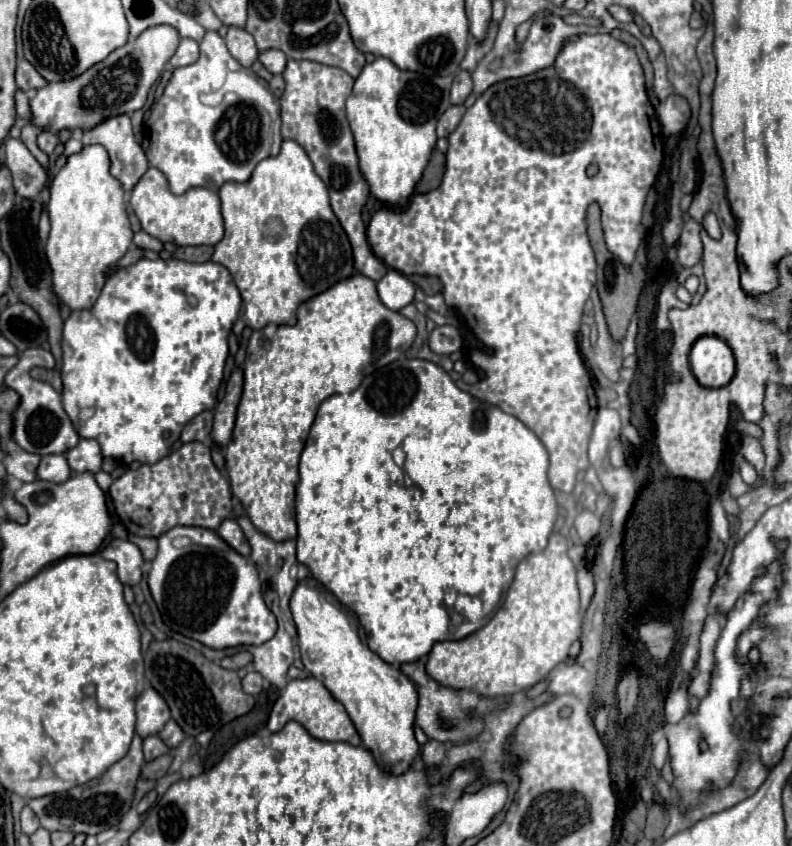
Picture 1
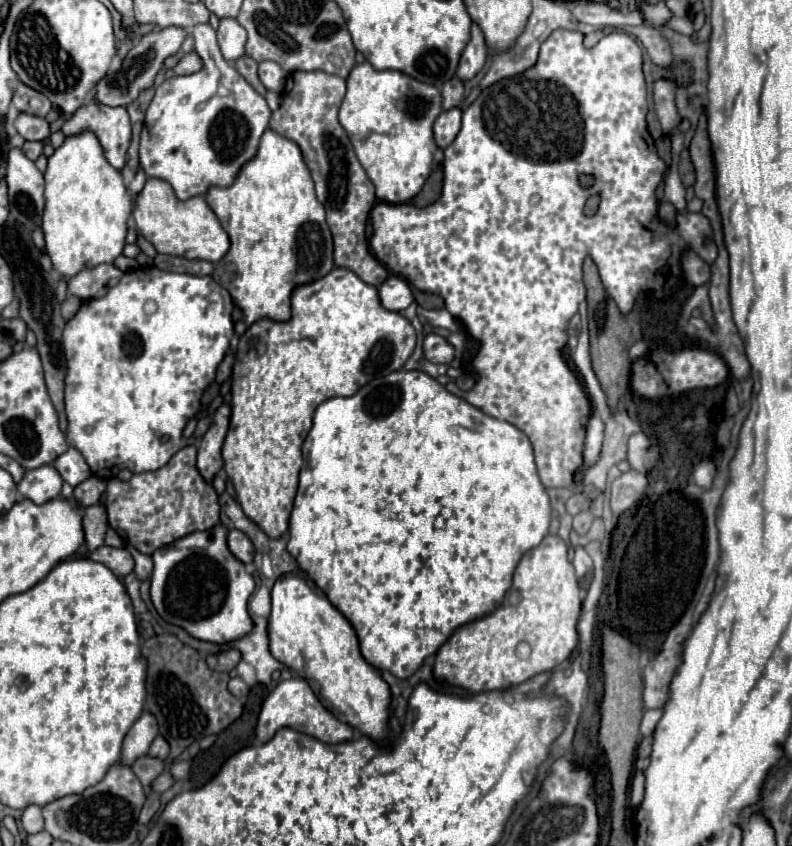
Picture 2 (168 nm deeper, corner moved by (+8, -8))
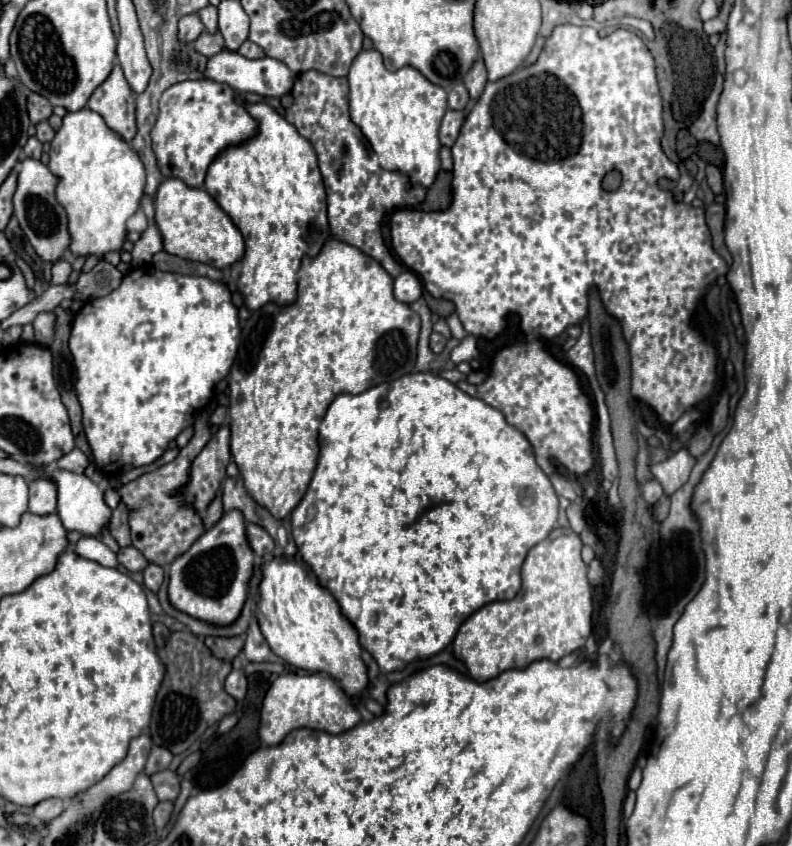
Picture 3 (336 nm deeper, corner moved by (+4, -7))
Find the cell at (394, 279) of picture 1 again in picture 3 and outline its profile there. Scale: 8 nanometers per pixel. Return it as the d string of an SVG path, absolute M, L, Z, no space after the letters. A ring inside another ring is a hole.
M404 271L394 279L394 295L402 303L414 303L422 295L422 283L414 271Z

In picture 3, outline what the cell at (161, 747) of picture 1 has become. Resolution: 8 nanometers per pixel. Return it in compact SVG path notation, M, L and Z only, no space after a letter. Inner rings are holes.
M166 769L166 771L154 773L150 779L160 801L176 801L180 793L180 777L174 771Z

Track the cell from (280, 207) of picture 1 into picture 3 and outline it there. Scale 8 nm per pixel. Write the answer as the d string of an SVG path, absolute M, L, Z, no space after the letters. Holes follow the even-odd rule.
M238 97L238 103L256 119L258 131L250 139L238 145L230 145L218 153L218 157L208 167L204 189L230 215L246 241L244 257L230 267L228 289L238 291L244 297L244 305L248 309L260 309L270 301L286 305L296 299L296 273L300 269L302 257L316 257L330 235L326 219L326 189L318 169L316 151L308 139L296 131L296 127L292 127L276 109L264 101L248 103L246 99Z

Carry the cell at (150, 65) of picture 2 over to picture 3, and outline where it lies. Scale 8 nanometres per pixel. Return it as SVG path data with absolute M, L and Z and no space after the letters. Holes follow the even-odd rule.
M196 13L196 15L184 15L184 17L180 19L180 23L178 23L178 37L180 37L180 41L184 41L184 43L194 41L202 31L204 31L204 25L200 23L198 13Z

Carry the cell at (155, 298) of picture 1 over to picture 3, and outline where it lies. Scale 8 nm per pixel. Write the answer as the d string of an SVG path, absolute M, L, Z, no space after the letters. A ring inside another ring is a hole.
M144 265L144 267L132 269L128 275L124 275L120 287L114 289L110 295L86 301L74 317L68 347L70 347L70 353L74 357L74 367L76 367L76 377L78 377L76 379L76 395L78 395L78 401L82 405L82 423L84 423L84 431L86 431L88 443L90 443L92 453L94 453L96 467L102 473L112 475L112 473L118 473L122 469L122 465L146 467L152 461L156 461L158 457L162 457L168 443L174 441L194 421L194 415L210 401L214 385L230 373L230 367L232 367L234 357L238 353L238 345L240 345L238 309L234 307L230 291L222 281L212 281L208 277L182 275L182 273L164 273L164 271L154 269L152 265Z

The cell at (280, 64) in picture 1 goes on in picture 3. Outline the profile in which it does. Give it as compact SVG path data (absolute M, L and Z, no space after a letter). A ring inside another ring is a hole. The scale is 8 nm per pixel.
M224 49L218 55L214 55L214 57L208 59L208 67L206 67L204 75L210 77L212 81L230 85L238 93L256 93L260 97L282 97L282 95L290 93L292 85L294 85L294 77L296 77L278 59L272 59L272 57L244 59L240 53L234 53L234 51L228 51L228 49Z

